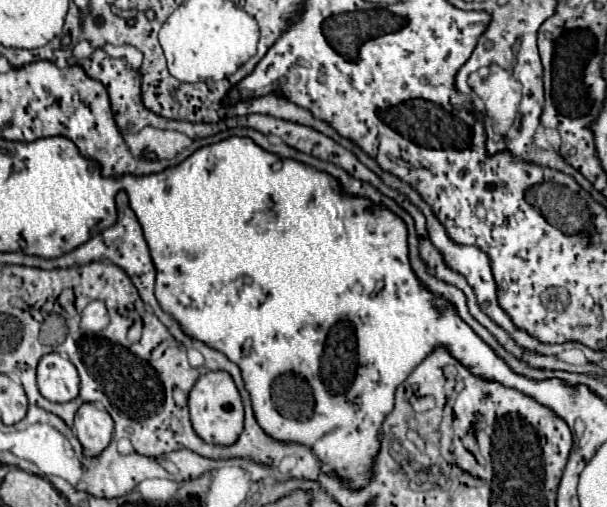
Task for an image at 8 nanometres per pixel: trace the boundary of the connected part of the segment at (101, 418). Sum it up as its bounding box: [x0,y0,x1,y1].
[74,403,114,457]

